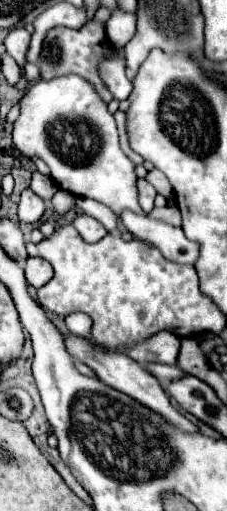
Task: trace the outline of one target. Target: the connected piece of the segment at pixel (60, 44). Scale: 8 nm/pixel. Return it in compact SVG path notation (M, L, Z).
M87 21L81 29L69 29L69 27L53 27L49 29L45 43L43 43L43 51L41 51L41 79L55 79L61 75L79 75L85 81L89 81L97 95L109 103L113 97L107 91L107 87L101 83L99 75L97 75L97 61L103 57L103 51L107 47L107 37L105 37L105 29L95 23L95 21Z

